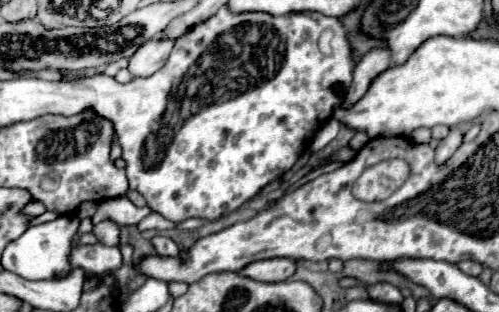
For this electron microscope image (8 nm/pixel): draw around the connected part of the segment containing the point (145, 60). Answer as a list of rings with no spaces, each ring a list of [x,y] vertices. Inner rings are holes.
[[[157,40],[145,42],[145,46],[141,46],[141,50],[137,50],[137,54],[133,54],[129,58],[131,76],[147,78],[147,76],[155,74],[165,64],[165,58],[169,56],[173,44],[175,42],[157,42]]]

